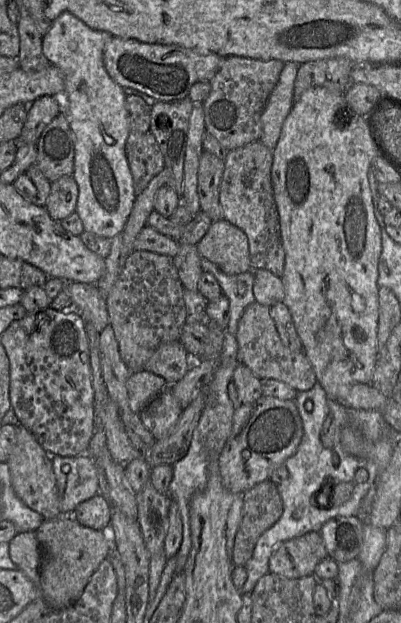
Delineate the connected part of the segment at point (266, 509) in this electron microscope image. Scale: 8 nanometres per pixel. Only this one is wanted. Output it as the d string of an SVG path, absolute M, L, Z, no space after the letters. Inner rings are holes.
M267 479L244 493L242 520L235 536L232 559L236 566L244 566L251 558L260 536L272 527L283 513L283 502L277 484Z

